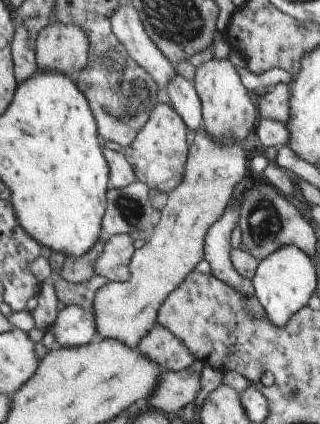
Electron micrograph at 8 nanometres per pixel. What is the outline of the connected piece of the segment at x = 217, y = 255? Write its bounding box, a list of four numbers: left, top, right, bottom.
[204,198,256,298]

